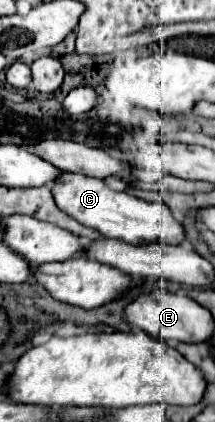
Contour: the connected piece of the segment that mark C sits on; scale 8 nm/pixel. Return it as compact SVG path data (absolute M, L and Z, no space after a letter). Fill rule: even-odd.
M66 173L54 181L52 195L56 199L56 205L62 207L62 211L72 215L78 223L100 231L104 237L120 239L130 245L142 245L142 243L182 245L186 241L186 231L182 223L174 219L172 211L164 203L148 203L124 191L114 191L102 179L92 179L78 173Z

